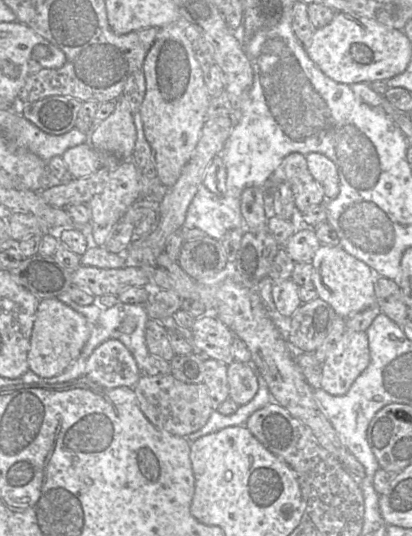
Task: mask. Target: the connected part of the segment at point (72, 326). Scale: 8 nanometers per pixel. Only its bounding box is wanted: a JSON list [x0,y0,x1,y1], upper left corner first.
[27,298,90,377]

